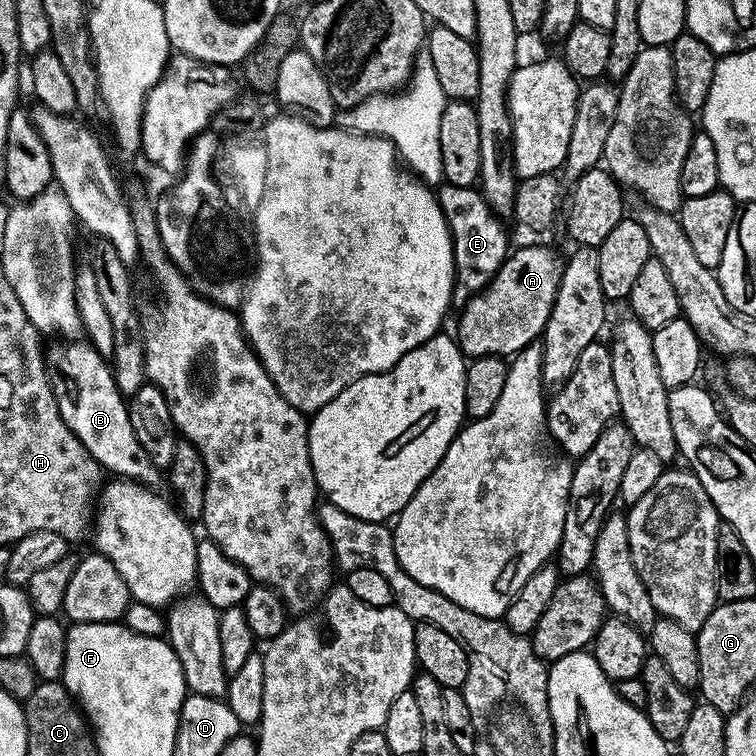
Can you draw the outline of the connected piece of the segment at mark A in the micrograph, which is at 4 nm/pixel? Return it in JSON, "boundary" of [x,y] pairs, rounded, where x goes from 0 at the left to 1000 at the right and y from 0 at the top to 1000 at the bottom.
{"boundary":[[[698,323],[694,328],[679,332],[653,362],[644,378],[624,392],[607,409],[608,425],[603,429],[601,448],[612,463],[615,472],[659,471],[676,474],[696,458],[710,454],[720,443],[722,426],[728,426],[728,413],[733,410],[733,399],[746,361],[746,344],[730,328],[718,328],[714,323]]]}

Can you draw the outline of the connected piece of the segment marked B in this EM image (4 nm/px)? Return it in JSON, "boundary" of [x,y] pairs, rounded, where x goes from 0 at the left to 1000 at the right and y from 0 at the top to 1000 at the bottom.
{"boundary":[[[112,451],[79,454],[85,455],[62,462],[60,483],[65,491],[69,520],[87,563],[142,626],[146,623],[152,631],[177,635],[192,644],[206,643],[210,635],[213,639],[213,620],[198,611],[197,601],[184,589],[173,567],[168,528],[151,505],[144,478]]]}

